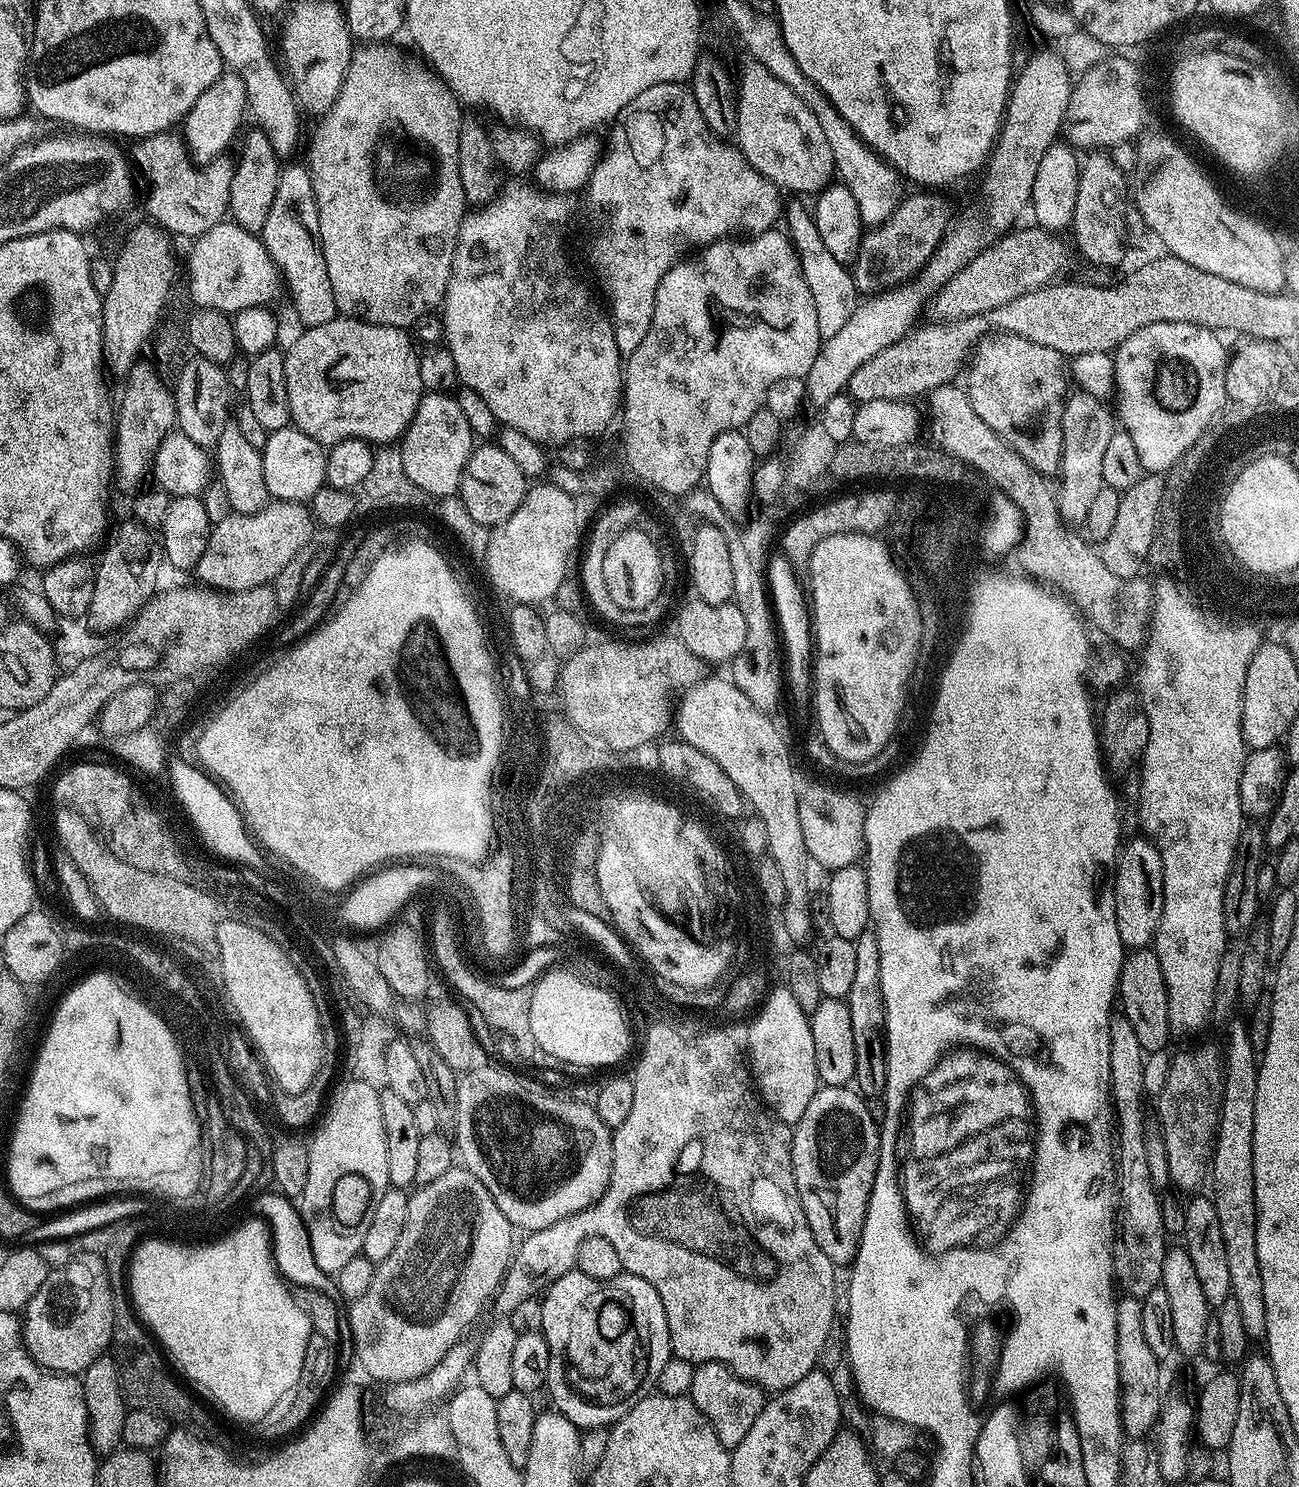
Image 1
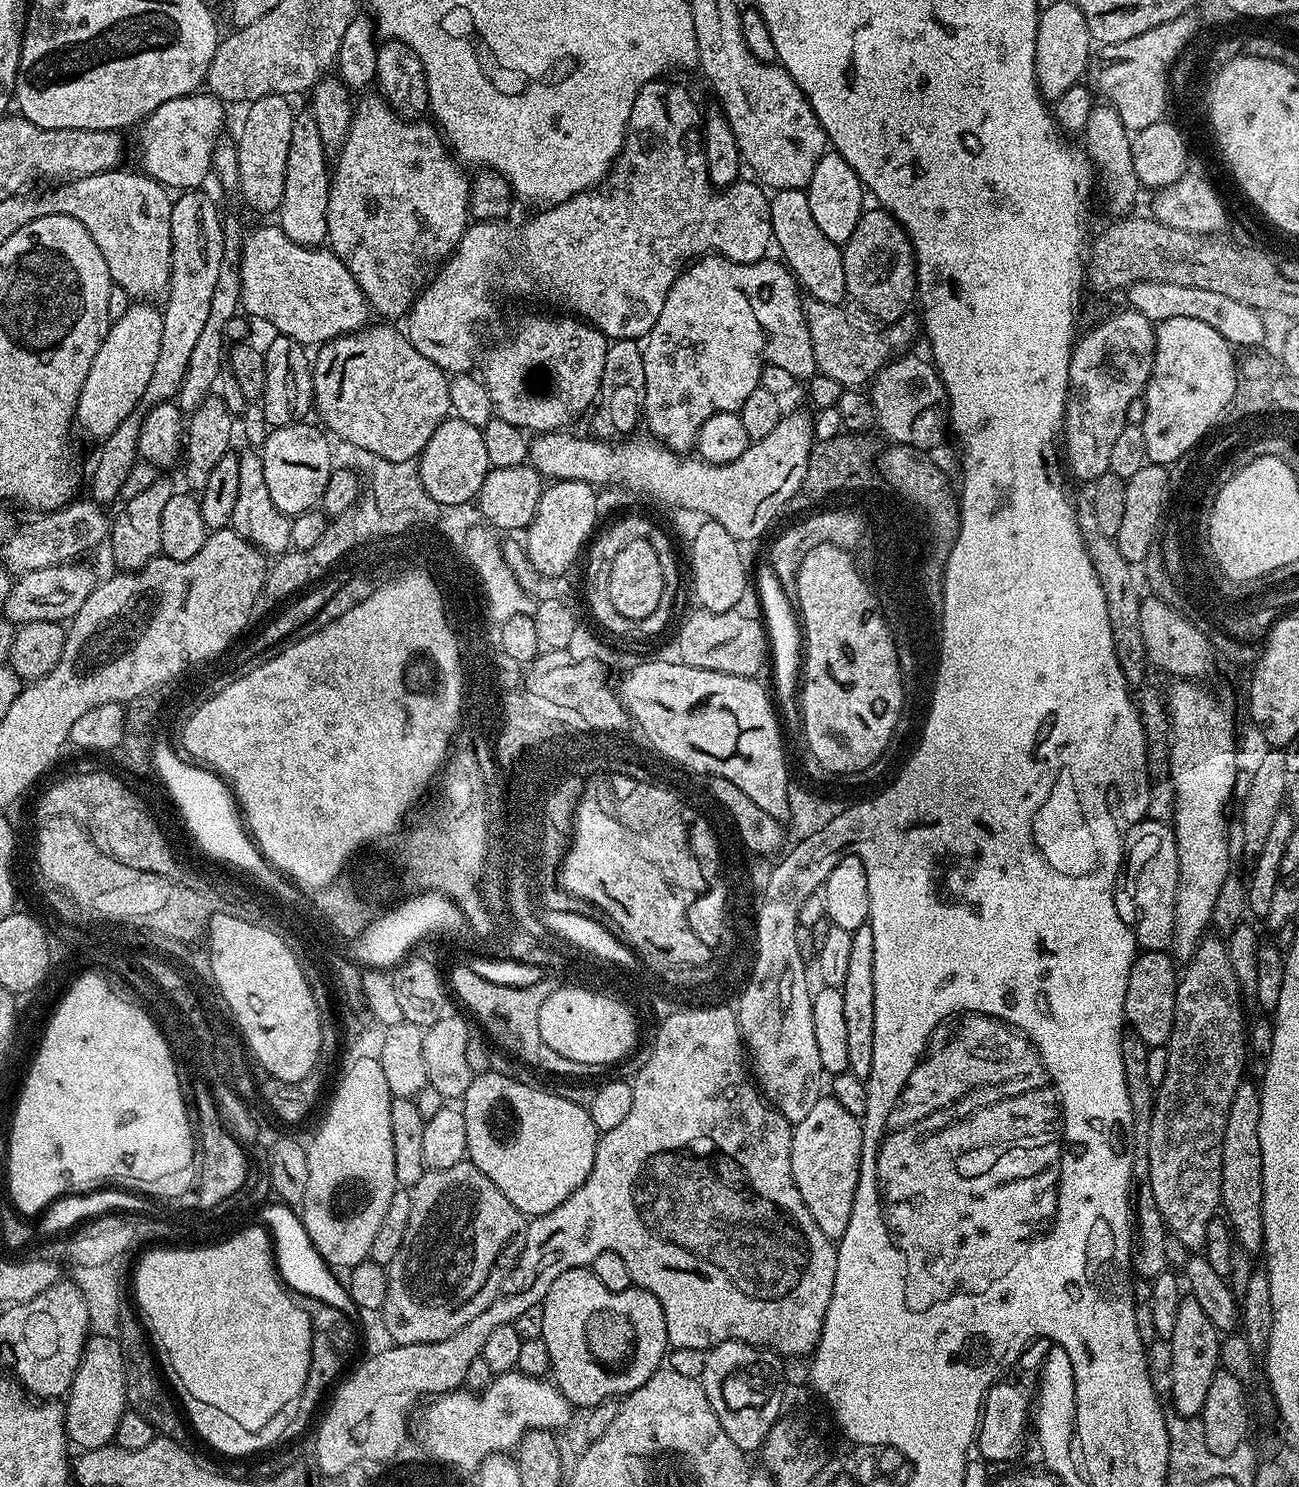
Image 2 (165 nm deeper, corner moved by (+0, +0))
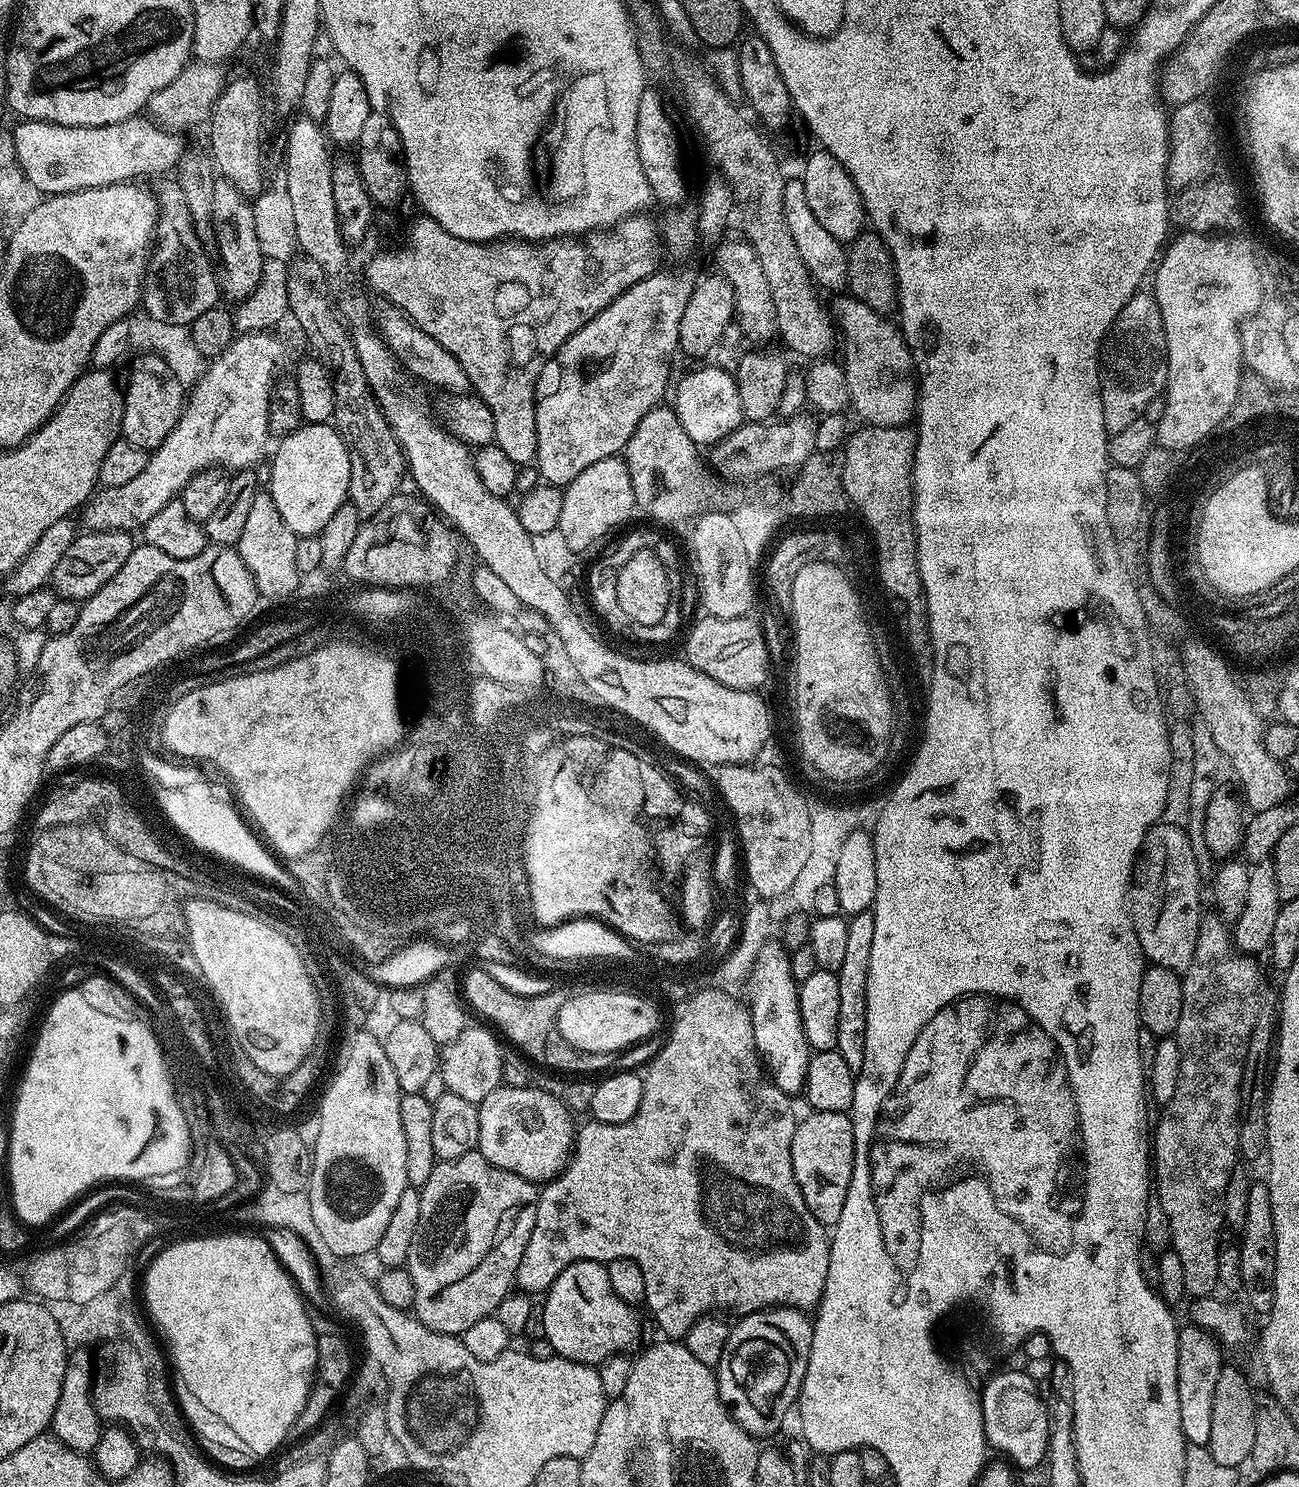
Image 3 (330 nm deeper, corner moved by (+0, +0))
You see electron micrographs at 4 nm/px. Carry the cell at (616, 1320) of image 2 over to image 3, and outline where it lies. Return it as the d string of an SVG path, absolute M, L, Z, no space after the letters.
M576 1260L549 1286L543 1297L544 1339L554 1346L556 1355L579 1364L599 1366L610 1356L627 1353L640 1336L637 1309L622 1302L610 1290L607 1267L598 1260Z

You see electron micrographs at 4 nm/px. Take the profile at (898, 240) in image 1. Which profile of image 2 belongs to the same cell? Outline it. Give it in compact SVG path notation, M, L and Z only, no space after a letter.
M879 206L861 211L854 234L842 246L846 290L881 325L895 324L913 307L916 294L916 255L912 241L893 216Z

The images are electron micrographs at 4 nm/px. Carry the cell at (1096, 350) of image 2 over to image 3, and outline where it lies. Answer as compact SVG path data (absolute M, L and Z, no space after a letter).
M1137 291L1113 322L1104 337L1098 357L1100 370L1100 402L1104 425L1109 433L1130 426L1141 419L1143 410L1155 396L1163 393L1168 382L1168 347L1166 330L1162 326L1162 310L1158 310L1155 295Z

